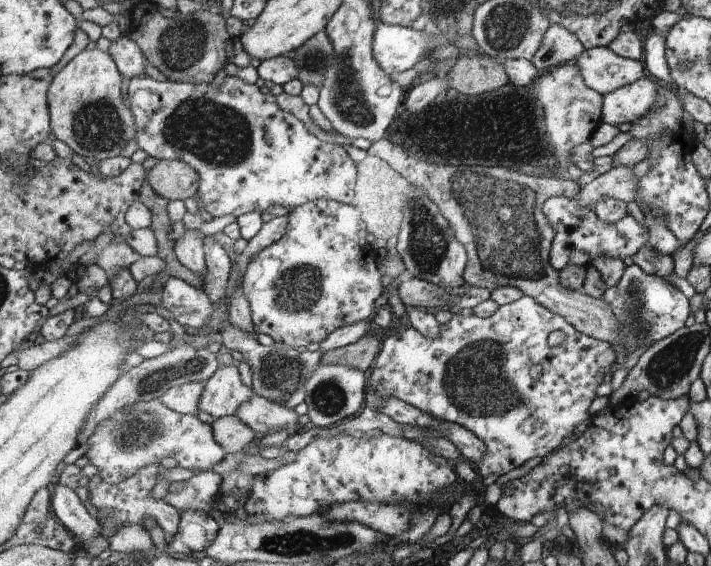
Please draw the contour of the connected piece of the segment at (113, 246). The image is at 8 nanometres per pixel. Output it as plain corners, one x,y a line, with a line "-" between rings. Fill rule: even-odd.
111,242
96,257
97,264
108,274
108,282
112,285
116,275
124,267
129,267
138,262
142,255
128,243

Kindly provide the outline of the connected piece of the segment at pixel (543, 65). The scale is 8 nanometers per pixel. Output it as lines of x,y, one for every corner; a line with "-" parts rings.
559,21
550,27
533,61
542,72
546,72
554,66
578,59
586,49
574,29
566,27
566,22

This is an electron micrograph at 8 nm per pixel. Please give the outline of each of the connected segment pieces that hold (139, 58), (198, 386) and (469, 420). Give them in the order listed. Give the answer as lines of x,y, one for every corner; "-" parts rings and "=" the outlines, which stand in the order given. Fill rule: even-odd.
124,35
116,38
112,42
110,52
126,78
132,80
146,72
146,64
148,64
146,55
133,38
=
194,381
171,388
162,398
162,402
181,413
200,414
201,400
207,389
204,381
=
524,295
520,300
513,302
509,305
504,305
500,307
500,310
491,316
490,318
482,318
476,314
472,316
462,316
462,314
457,313
453,316
449,323
441,326
441,338
428,338
421,330
415,327
410,329
402,330
397,334
389,336
383,342
383,349
377,358
375,368
371,371
370,376
372,376
373,385
377,390
377,393
384,400
384,404
390,397
398,397
405,400
408,404
417,406
421,411
424,411
427,415
431,417
436,417
441,421
458,423
466,428
475,432
487,445
488,452
485,459
478,466
478,473
482,478
486,478
491,473
498,474
508,474
510,470
514,468
520,468
524,466
524,462
528,460
534,460
534,458
544,458
548,456
550,452
554,452
558,446
562,446
562,442
586,420
591,420
593,414
590,414
592,410
592,404
598,396
598,388
600,384
606,381
606,376
604,370
608,366
612,366
618,362
618,348
614,346
610,341
603,341
602,339
597,339
596,337
587,335
582,331
577,329
567,317
562,315
557,315
549,308
546,308
537,299
531,297
530,295
-
554,330
563,330
567,339
563,342
563,345
557,347
548,346
548,336
554,332

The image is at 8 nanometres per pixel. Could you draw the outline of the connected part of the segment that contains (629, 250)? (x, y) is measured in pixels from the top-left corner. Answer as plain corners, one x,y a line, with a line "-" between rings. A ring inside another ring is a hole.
568,195
552,197
545,204
545,213
557,232
551,261
560,272
570,265
589,268
600,257
634,258
650,242
650,232
646,232
648,224
640,224
632,215
610,224
603,221
594,209
583,207
579,199

